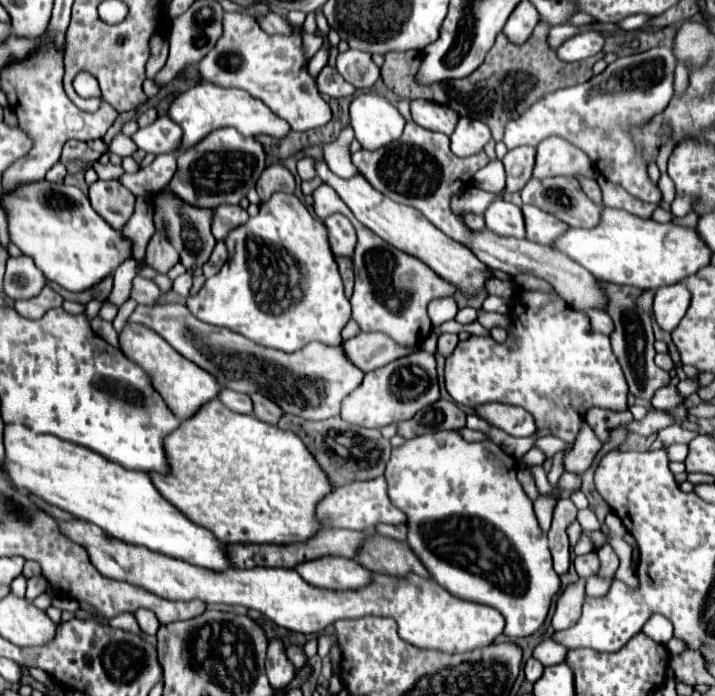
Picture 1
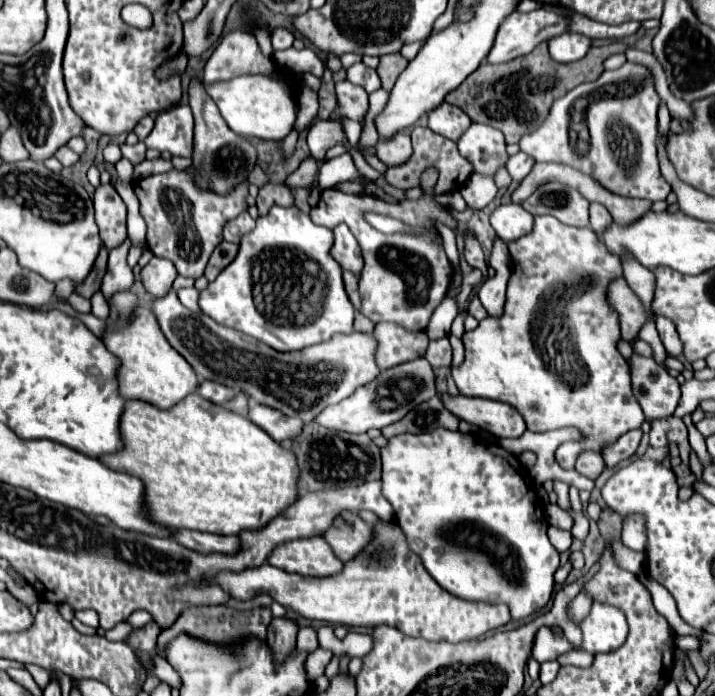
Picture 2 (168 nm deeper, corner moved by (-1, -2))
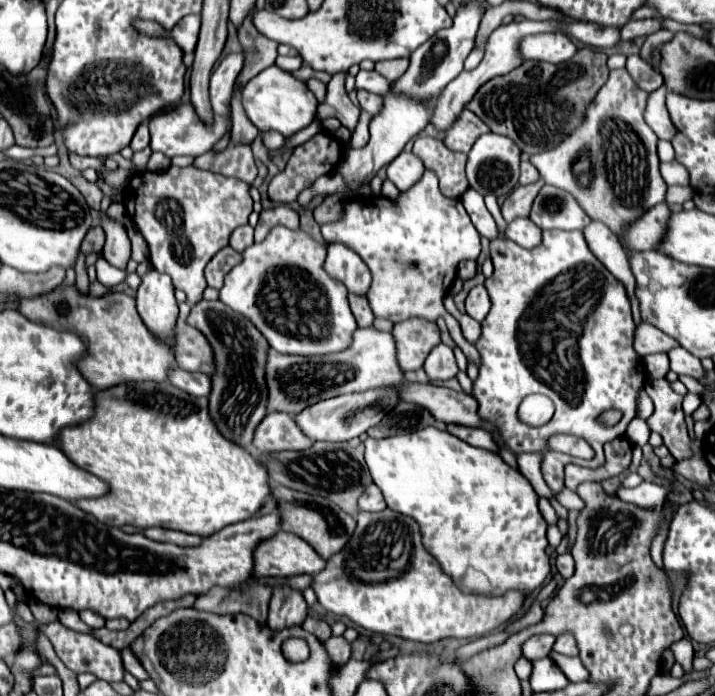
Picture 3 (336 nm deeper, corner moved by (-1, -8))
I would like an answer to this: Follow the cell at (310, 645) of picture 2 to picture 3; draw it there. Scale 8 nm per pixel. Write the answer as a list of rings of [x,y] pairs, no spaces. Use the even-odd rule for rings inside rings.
[[[308,615],[308,617],[306,617],[306,621],[302,623],[302,627],[304,627],[308,633],[316,635],[322,643],[324,643],[326,639],[330,639],[330,637],[332,637],[330,625],[328,625],[326,621],[322,621],[322,619],[318,619],[318,617],[314,617],[314,615]]]

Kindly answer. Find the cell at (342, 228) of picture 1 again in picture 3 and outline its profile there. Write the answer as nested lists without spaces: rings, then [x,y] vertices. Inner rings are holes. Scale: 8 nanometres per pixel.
[[[340,243],[328,245],[328,257],[326,257],[324,269],[332,279],[344,283],[346,289],[354,295],[364,297],[370,289],[372,279],[370,279],[368,267],[346,245],[340,245]]]

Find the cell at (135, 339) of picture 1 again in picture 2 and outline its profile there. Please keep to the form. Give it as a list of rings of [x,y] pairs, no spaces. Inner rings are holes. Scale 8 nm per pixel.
[[[142,305],[132,313],[130,323],[108,323],[104,331],[104,345],[122,361],[118,381],[120,393],[126,399],[146,401],[158,409],[172,409],[184,397],[198,391],[200,381],[194,369],[180,355],[176,355],[172,347],[168,347],[168,341],[160,335],[160,327],[156,327],[156,319],[152,319],[152,311]]]

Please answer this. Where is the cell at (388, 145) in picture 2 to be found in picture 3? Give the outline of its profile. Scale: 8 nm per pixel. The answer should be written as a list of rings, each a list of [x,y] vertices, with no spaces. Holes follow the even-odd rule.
[[[402,151],[390,165],[388,165],[388,179],[400,189],[400,191],[408,191],[412,185],[416,185],[416,181],[420,181],[420,177],[424,175],[424,165],[422,161],[410,153],[410,151]]]

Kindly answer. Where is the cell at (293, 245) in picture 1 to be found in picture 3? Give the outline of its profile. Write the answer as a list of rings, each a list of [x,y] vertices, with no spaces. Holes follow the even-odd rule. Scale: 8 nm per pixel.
[[[274,227],[262,243],[254,243],[242,253],[242,263],[236,265],[224,279],[220,301],[230,309],[248,317],[268,339],[270,347],[288,355],[328,355],[340,353],[352,345],[352,333],[358,329],[348,307],[348,291],[338,281],[332,281],[324,271],[326,249],[304,231]]]

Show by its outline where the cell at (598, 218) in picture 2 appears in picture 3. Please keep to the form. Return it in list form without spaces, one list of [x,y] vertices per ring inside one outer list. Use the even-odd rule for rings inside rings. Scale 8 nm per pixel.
[[[592,221],[586,229],[584,229],[584,237],[586,243],[590,247],[590,251],[594,253],[594,257],[614,275],[622,281],[622,285],[626,287],[628,297],[631,302],[633,320],[638,325],[642,319],[640,315],[638,299],[634,293],[634,277],[628,265],[628,257],[618,241],[618,237],[600,221]]]

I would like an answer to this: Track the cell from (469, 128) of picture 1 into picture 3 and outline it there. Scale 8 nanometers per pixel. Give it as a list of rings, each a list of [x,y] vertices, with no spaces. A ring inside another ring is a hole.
[[[486,133],[484,137],[480,137],[472,151],[468,153],[468,165],[466,165],[466,173],[468,173],[468,183],[472,189],[476,189],[482,195],[496,195],[496,197],[506,197],[508,193],[512,193],[518,187],[518,177],[520,177],[520,149],[516,147],[516,143],[504,135],[496,135],[496,133]]]

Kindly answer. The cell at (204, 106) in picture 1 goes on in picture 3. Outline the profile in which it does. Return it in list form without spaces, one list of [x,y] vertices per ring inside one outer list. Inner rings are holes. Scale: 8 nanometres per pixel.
[[[272,65],[268,69],[260,71],[254,79],[250,79],[246,83],[246,87],[242,89],[242,105],[244,105],[250,121],[260,131],[276,129],[284,137],[290,137],[312,123],[316,107],[318,107],[318,99],[306,87],[304,81],[294,79],[288,71],[282,71],[280,67]]]

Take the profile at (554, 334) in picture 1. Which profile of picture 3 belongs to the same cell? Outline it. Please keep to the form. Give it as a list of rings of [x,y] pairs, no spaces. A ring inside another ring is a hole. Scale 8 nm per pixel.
[[[544,231],[544,239],[542,239],[542,245],[534,247],[534,249],[524,249],[520,245],[516,245],[514,241],[510,239],[494,239],[490,241],[490,255],[492,255],[492,261],[494,261],[494,273],[492,277],[486,279],[486,289],[490,293],[490,299],[492,299],[492,309],[490,313],[486,315],[486,319],[482,321],[482,335],[476,343],[476,349],[480,351],[482,355],[482,367],[480,367],[480,375],[478,379],[474,381],[474,399],[478,401],[480,409],[480,417],[484,421],[490,421],[492,425],[496,425],[496,429],[502,433],[506,445],[514,451],[514,453],[540,453],[542,455],[542,463],[540,463],[540,469],[542,469],[542,475],[546,479],[546,483],[550,485],[550,489],[556,489],[560,491],[564,487],[564,465],[566,463],[576,463],[576,465],[582,465],[582,467],[600,467],[604,463],[604,451],[602,451],[602,445],[606,441],[612,441],[616,437],[622,437],[624,431],[626,431],[626,425],[636,417],[636,409],[638,409],[638,395],[640,395],[640,389],[646,385],[646,371],[644,371],[644,363],[642,363],[642,357],[634,351],[634,331],[636,331],[636,325],[632,321],[632,309],[630,309],[630,299],[626,295],[626,289],[624,285],[612,277],[612,273],[608,273],[608,269],[604,269],[604,265],[592,255],[592,251],[588,249],[586,241],[584,241],[584,235],[582,231]],[[532,393],[542,393],[542,395],[550,395],[550,399],[554,401],[556,405],[556,413],[554,417],[542,425],[542,427],[530,427],[530,425],[524,425],[520,419],[518,419],[518,405],[522,403],[522,399],[526,395],[532,395]],[[606,409],[620,409],[624,413],[622,421],[614,427],[604,427],[598,423],[598,415]],[[556,433],[566,433],[566,435],[574,435],[574,437],[582,437],[584,441],[590,443],[590,447],[594,449],[594,457],[590,461],[584,461],[584,459],[578,459],[578,457],[570,457],[570,455],[564,455],[564,453],[558,453],[558,451],[552,451],[548,447],[548,439]]]

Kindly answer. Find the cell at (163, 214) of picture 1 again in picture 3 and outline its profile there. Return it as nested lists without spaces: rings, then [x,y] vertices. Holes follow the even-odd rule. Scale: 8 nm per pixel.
[[[170,167],[162,173],[142,171],[136,173],[126,191],[124,191],[124,207],[128,211],[128,217],[136,223],[138,231],[148,243],[150,251],[150,263],[156,271],[166,273],[172,277],[172,283],[176,289],[182,289],[188,297],[188,305],[196,305],[202,299],[206,285],[204,279],[204,267],[206,263],[228,245],[230,233],[248,223],[248,215],[252,213],[252,197],[248,193],[248,185],[234,177],[224,177],[220,173],[202,171],[196,167]]]

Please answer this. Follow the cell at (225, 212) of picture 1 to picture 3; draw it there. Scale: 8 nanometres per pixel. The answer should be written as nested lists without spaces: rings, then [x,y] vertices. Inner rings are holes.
[[[242,225],[242,227],[234,229],[234,233],[230,235],[230,247],[236,249],[238,253],[242,253],[252,243],[254,243],[254,229],[250,225]]]

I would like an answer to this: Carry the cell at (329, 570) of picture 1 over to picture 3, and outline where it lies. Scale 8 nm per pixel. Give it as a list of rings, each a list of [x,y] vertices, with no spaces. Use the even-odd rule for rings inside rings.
[[[282,529],[270,539],[260,541],[254,551],[256,577],[292,577],[300,573],[316,575],[324,565],[326,561],[304,539]]]

